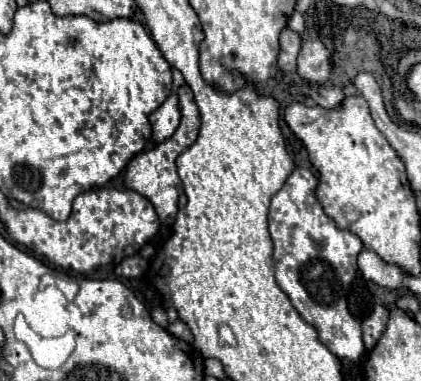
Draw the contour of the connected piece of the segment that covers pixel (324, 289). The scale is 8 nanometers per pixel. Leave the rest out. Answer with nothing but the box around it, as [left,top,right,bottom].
[269,167,365,361]

